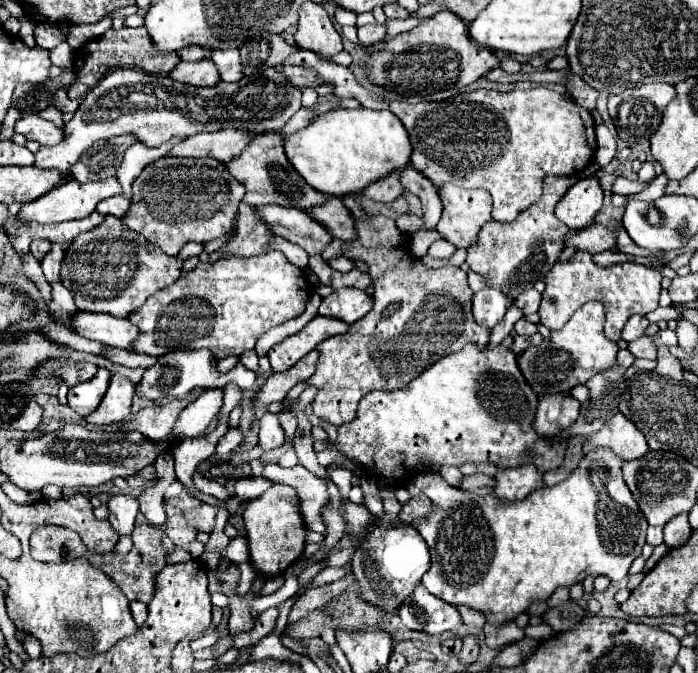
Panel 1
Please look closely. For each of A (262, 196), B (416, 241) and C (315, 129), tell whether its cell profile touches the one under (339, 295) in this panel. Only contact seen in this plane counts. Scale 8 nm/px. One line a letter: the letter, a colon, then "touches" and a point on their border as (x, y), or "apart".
A: apart
B: apart
C: apart

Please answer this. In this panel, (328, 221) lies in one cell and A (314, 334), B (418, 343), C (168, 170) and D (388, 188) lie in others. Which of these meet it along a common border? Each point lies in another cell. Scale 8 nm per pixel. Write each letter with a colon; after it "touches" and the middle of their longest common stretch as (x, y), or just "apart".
A: apart
B: touches (354, 231)
C: apart
D: apart

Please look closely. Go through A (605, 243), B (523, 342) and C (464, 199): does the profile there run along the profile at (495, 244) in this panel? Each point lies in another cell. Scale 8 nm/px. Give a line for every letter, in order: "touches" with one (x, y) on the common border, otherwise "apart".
A: touches (565, 239)
B: apart
C: touches (477, 233)

